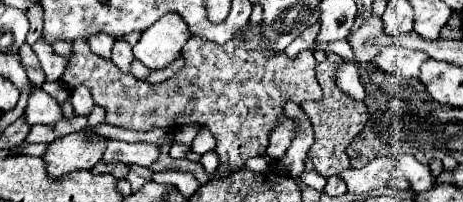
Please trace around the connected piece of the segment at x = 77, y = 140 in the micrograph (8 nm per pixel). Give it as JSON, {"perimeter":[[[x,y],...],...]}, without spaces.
{"perimeter":[[[74,132],[48,144],[42,158],[46,162],[48,176],[52,180],[60,180],[76,170],[94,168],[102,160],[104,148],[106,140],[102,140],[100,136],[90,136],[88,142],[88,136]]]}

